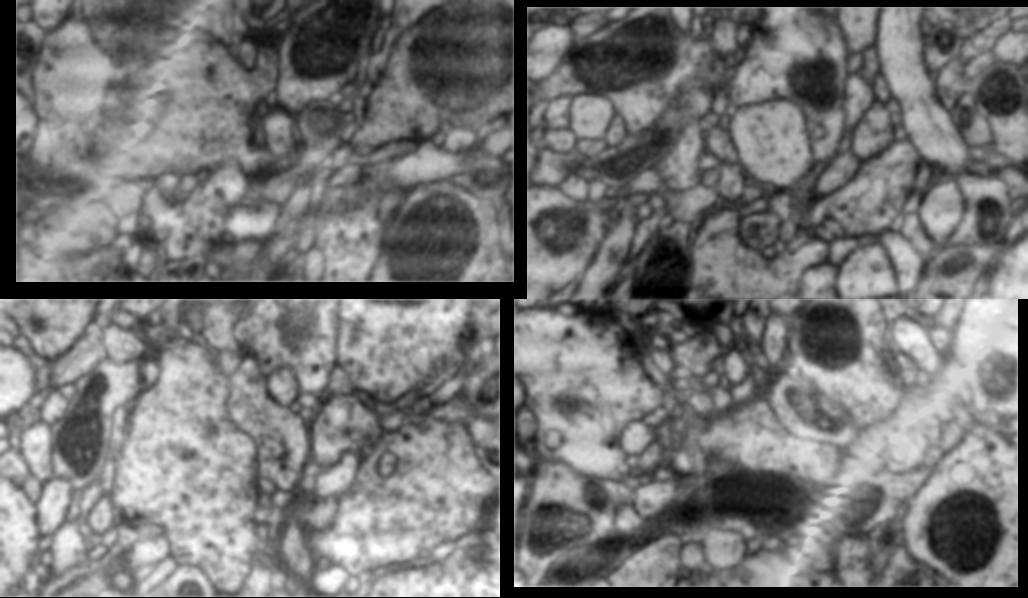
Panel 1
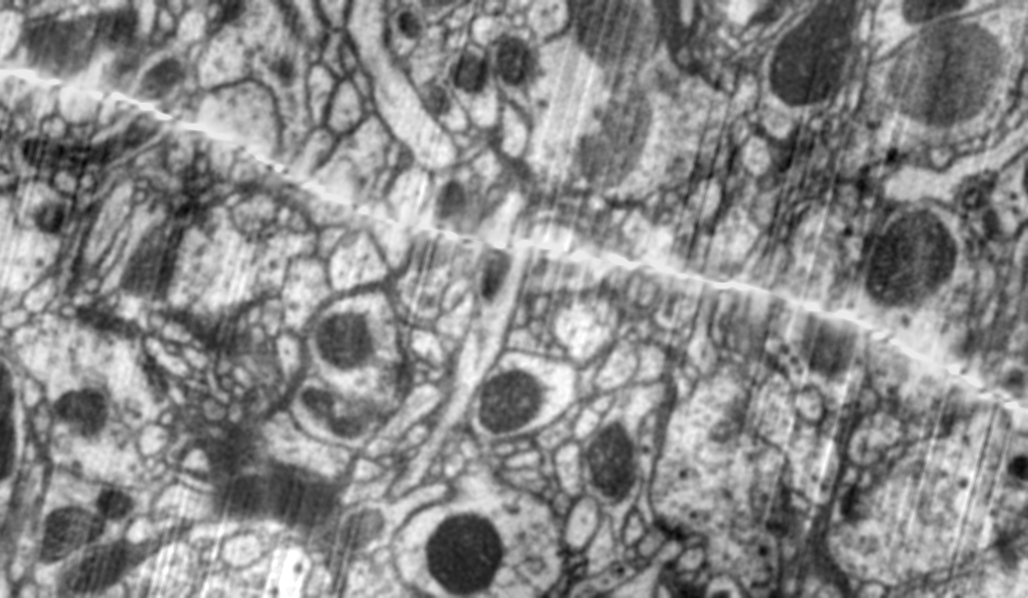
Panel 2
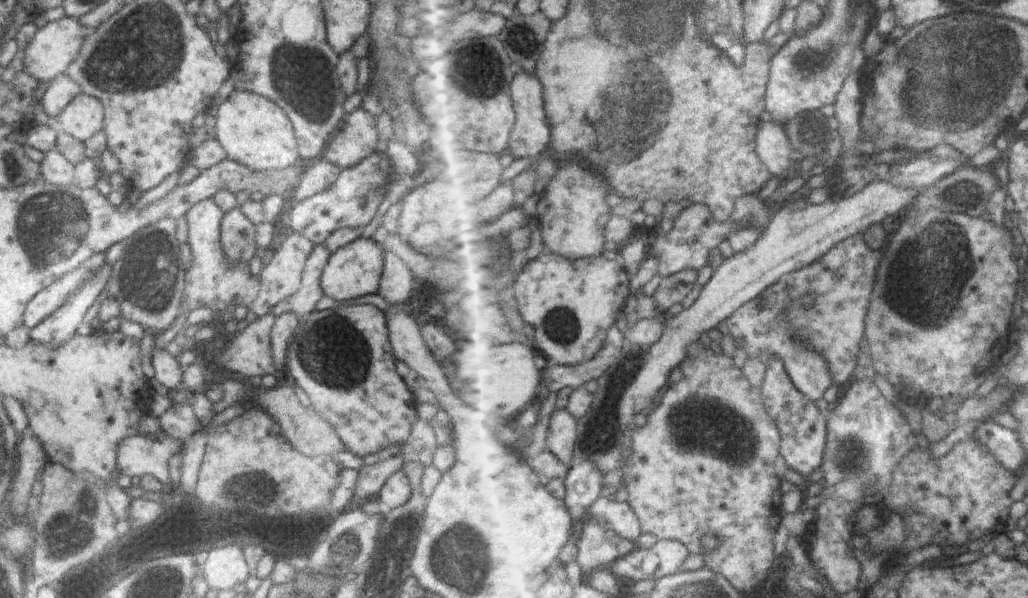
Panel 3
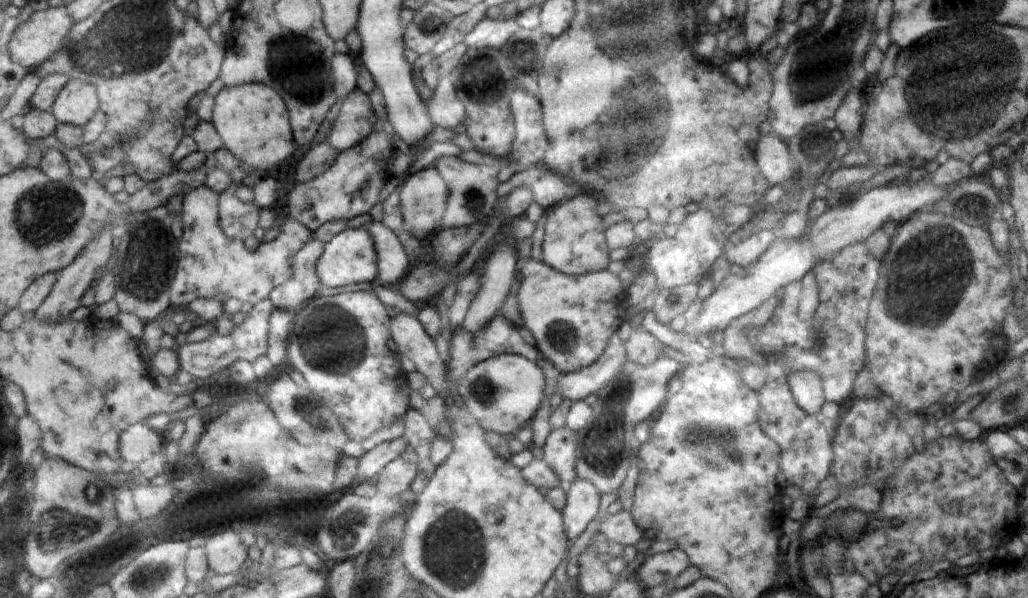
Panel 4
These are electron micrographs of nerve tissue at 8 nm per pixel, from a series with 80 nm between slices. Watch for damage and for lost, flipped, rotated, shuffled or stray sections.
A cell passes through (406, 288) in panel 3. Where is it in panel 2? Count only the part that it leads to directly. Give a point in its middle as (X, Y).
(397, 247)

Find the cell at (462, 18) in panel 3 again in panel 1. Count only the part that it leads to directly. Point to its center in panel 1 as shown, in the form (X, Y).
(1014, 48)

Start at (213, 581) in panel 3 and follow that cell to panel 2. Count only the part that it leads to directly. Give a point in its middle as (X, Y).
(240, 552)

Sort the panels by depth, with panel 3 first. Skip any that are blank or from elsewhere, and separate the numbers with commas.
3, 4, 1, 2

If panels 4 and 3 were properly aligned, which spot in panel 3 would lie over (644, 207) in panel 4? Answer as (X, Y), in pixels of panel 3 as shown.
(642, 195)

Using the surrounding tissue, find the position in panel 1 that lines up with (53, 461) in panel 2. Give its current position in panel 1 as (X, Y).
(539, 456)

